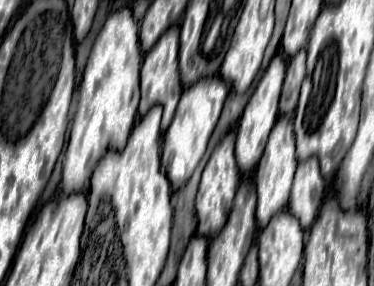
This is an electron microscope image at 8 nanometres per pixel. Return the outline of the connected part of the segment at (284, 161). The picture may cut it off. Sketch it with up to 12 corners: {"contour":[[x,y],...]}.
{"contour":[[292,115],[270,131],[254,171],[258,227],[288,205],[296,153]]}

